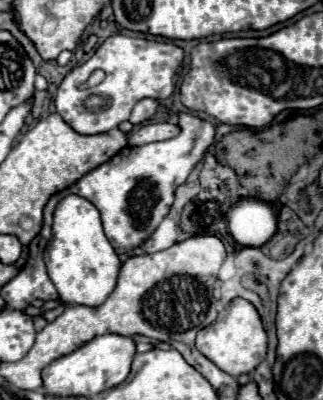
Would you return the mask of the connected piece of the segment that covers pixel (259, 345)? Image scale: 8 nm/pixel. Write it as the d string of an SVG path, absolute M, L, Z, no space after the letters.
M234 298L226 306L226 310L218 314L216 322L202 328L196 336L196 348L230 376L250 374L266 358L266 344L268 344L268 338L266 338L260 314L254 308L254 304L244 298Z

